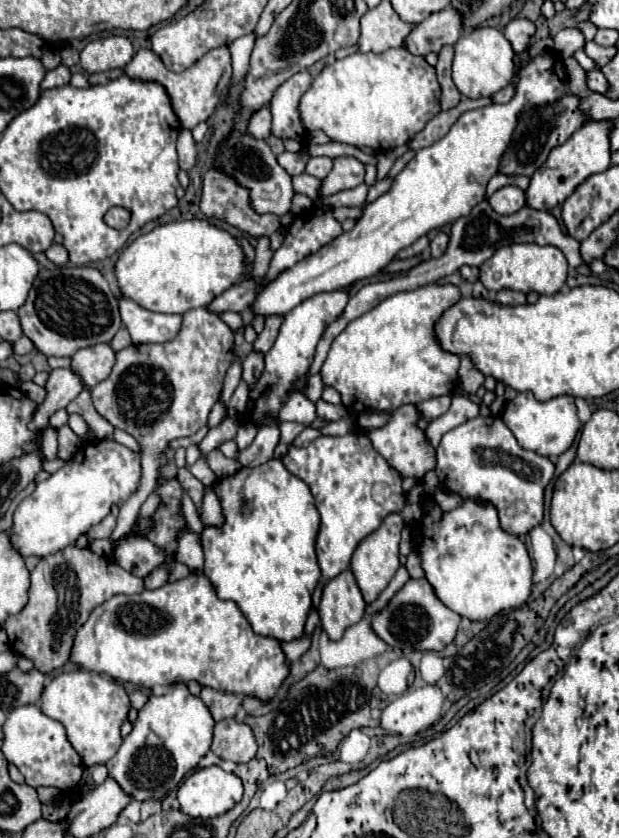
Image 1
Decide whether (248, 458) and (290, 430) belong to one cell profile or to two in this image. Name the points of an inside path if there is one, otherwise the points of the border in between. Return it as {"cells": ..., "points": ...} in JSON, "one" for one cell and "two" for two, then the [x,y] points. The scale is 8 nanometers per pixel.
{"cells":"two","points":[[274,459],[274,451],[279,443],[281,435],[281,431],[278,425]]}

